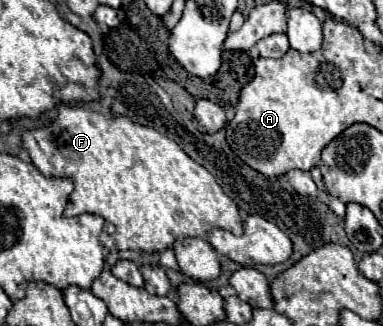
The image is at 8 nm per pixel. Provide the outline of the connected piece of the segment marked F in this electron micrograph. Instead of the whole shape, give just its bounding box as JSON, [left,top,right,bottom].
[22,103,242,251]

